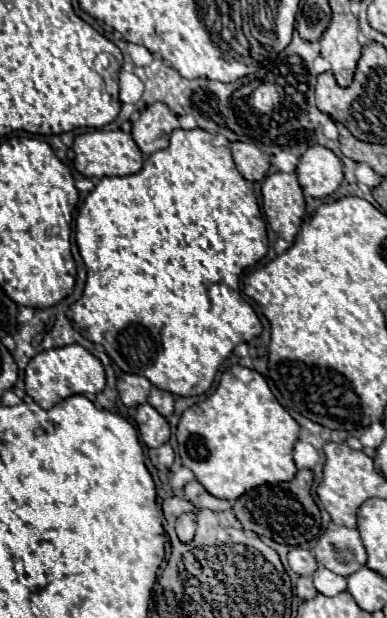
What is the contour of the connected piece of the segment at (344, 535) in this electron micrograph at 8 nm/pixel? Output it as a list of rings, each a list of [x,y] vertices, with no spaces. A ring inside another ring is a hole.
[[[340,526],[336,530],[326,530],[318,538],[318,544],[314,546],[314,556],[318,564],[342,576],[350,576],[354,570],[366,564],[366,548],[360,540],[358,530],[352,530],[346,526]],[[340,550],[350,550],[354,558],[350,562],[340,562],[338,558]]]

